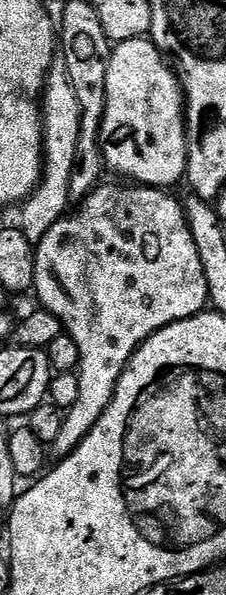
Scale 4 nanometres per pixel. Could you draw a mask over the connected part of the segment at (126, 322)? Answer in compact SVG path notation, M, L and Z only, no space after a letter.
M99 185L85 200L80 202L79 210L76 211L75 209L57 221L47 231L43 240L36 244L35 247L34 294L41 301L40 306L44 310L50 311L52 315L61 319L64 334L70 335L75 341L75 345L79 345L79 357L81 358L81 366L77 371L77 376L79 377L79 401L75 401L75 405L64 412L63 429L59 429L59 437L55 437L55 441L51 445L52 454L54 451L57 457L67 456L74 451L89 436L91 429L99 421L99 417L103 417L107 405L113 400L119 377L124 373L126 365L129 364L131 357L137 352L137 348L142 347L159 329L184 319L190 319L192 315L200 315L202 311L206 310L209 303L209 290L207 289L207 277L203 273L203 261L199 261L199 249L195 249L195 237L191 237L191 229L185 216L182 200L180 198L176 199L173 193L159 187L147 187L144 185L125 185L129 187L105 186Z

